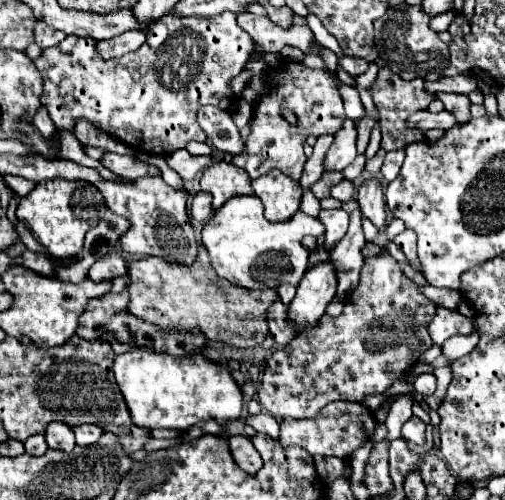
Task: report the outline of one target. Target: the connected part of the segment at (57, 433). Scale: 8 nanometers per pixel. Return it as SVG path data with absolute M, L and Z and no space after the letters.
M49 423L47 431L45 431L45 437L47 437L47 445L51 449L61 449L61 451L69 453L75 447L73 429L65 423Z

